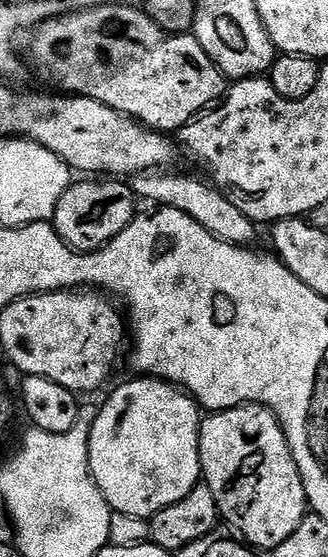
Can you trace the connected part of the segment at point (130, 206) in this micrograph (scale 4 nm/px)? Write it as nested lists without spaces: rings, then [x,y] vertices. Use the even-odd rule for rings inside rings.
[[[82,178],[71,183],[68,190],[56,202],[54,228],[58,237],[76,252],[97,252],[110,244],[125,228],[134,221],[139,211],[139,201],[133,187],[118,178]],[[138,203],[138,204],[137,204]],[[138,208],[138,209],[137,209]]]

